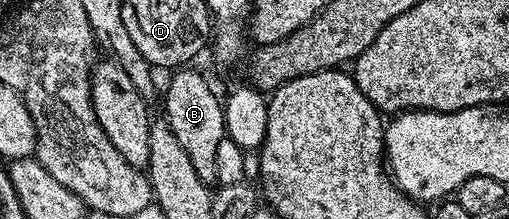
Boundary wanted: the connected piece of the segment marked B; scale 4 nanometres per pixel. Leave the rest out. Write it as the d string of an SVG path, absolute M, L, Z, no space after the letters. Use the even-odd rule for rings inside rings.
M182 66L172 73L169 85L165 88L165 116L171 134L183 146L187 158L191 158L191 166L195 166L195 174L204 184L212 185L217 179L215 162L219 142L227 139L225 135L225 110L222 97L213 93L211 85L205 81L201 72L196 72L193 66Z

